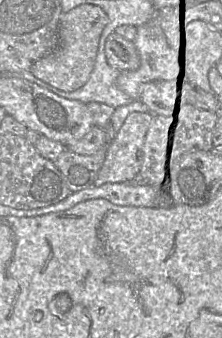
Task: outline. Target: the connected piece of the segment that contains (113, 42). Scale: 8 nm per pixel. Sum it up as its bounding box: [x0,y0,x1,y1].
[104,32,140,71]

